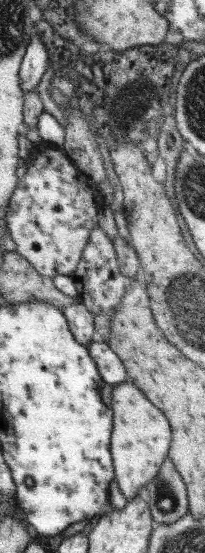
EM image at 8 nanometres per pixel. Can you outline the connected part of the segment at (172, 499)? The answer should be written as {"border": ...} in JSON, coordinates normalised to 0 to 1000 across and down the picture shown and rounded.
{"border":[[[820,826],[800,835],[795,848],[707,886],[707,897],[737,911],[737,929],[761,946],[824,948],[863,944],[898,929],[922,926],[922,892],[917,879],[868,852],[859,839]]]}

